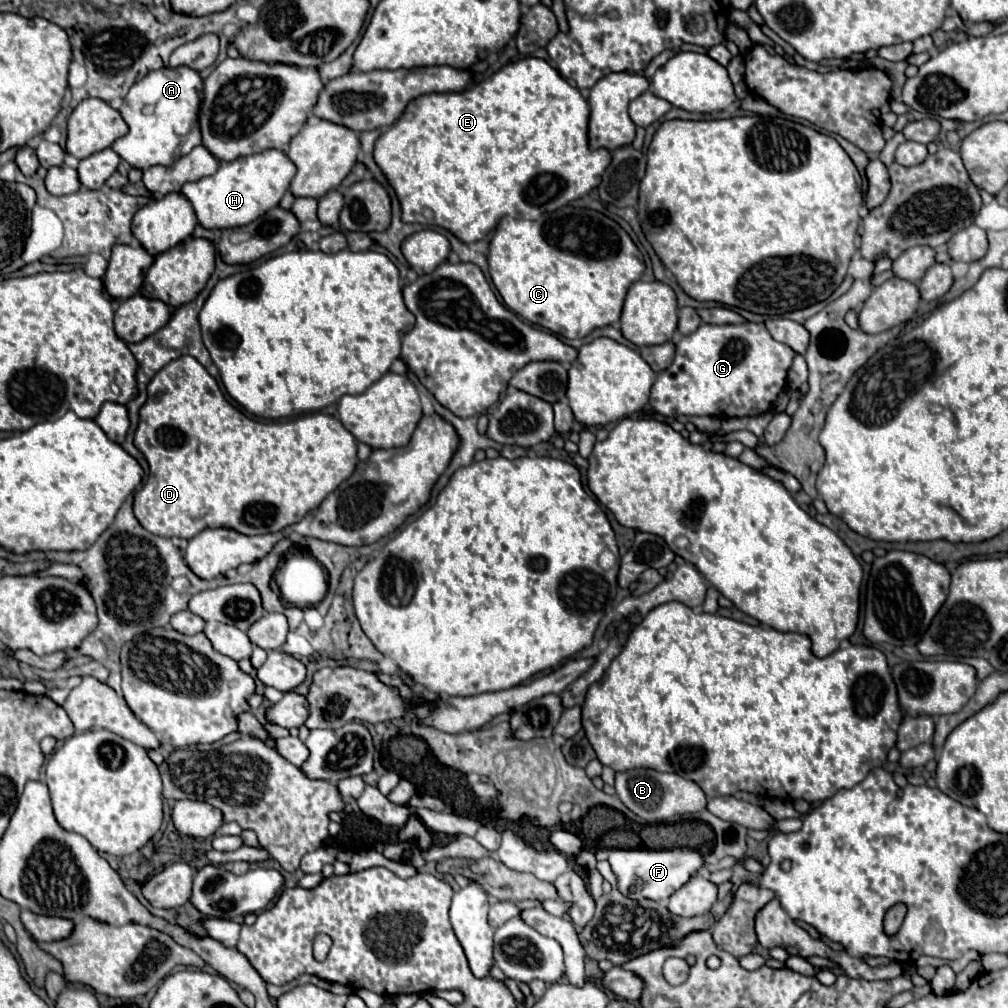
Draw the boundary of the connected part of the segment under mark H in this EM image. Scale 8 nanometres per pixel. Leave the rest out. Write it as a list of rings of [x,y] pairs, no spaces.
[[[279,150],[239,156],[235,162],[223,162],[221,168],[199,182],[185,184],[181,194],[191,202],[197,220],[203,228],[225,230],[245,226],[279,204],[295,176],[295,164]]]

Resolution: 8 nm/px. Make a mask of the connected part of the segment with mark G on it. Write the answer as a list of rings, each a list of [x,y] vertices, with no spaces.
[[[701,324],[693,334],[683,336],[677,342],[673,364],[661,372],[651,388],[649,406],[663,416],[717,416],[717,418],[743,418],[759,416],[771,410],[773,402],[779,398],[787,384],[787,372],[795,352],[777,340],[771,338],[765,324]]]

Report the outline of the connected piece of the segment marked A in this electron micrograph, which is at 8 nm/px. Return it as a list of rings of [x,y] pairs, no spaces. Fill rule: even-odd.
[[[161,68],[157,72],[149,72],[143,80],[135,82],[125,96],[123,106],[119,108],[125,124],[129,126],[129,132],[113,142],[113,150],[129,162],[133,168],[147,170],[151,166],[171,166],[181,156],[189,154],[195,146],[201,144],[201,132],[199,132],[199,104],[201,104],[201,88],[203,80],[199,78],[199,72],[193,72],[191,68]]]

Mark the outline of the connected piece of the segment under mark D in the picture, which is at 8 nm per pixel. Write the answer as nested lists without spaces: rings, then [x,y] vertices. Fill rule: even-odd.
[[[181,356],[173,362],[169,362],[165,368],[161,368],[153,380],[147,386],[147,402],[141,406],[139,410],[139,426],[135,430],[133,442],[137,446],[137,450],[141,450],[141,454],[145,456],[147,464],[149,464],[149,478],[145,482],[145,486],[135,494],[135,502],[133,502],[133,512],[135,518],[139,520],[139,524],[157,534],[157,536],[165,536],[165,538],[193,538],[197,536],[201,530],[205,528],[231,528],[239,534],[247,534],[247,536],[257,536],[257,534],[269,534],[269,532],[277,532],[289,524],[295,524],[297,520],[301,520],[307,512],[311,512],[313,508],[317,508],[325,496],[329,496],[329,492],[333,492],[343,480],[347,480],[357,464],[357,444],[355,438],[349,430],[343,428],[343,424],[327,414],[305,414],[293,420],[283,420],[283,422],[257,422],[251,420],[249,416],[245,416],[243,412],[239,412],[235,406],[231,406],[217,380],[213,376],[207,374],[207,370],[193,358],[193,356]]]

